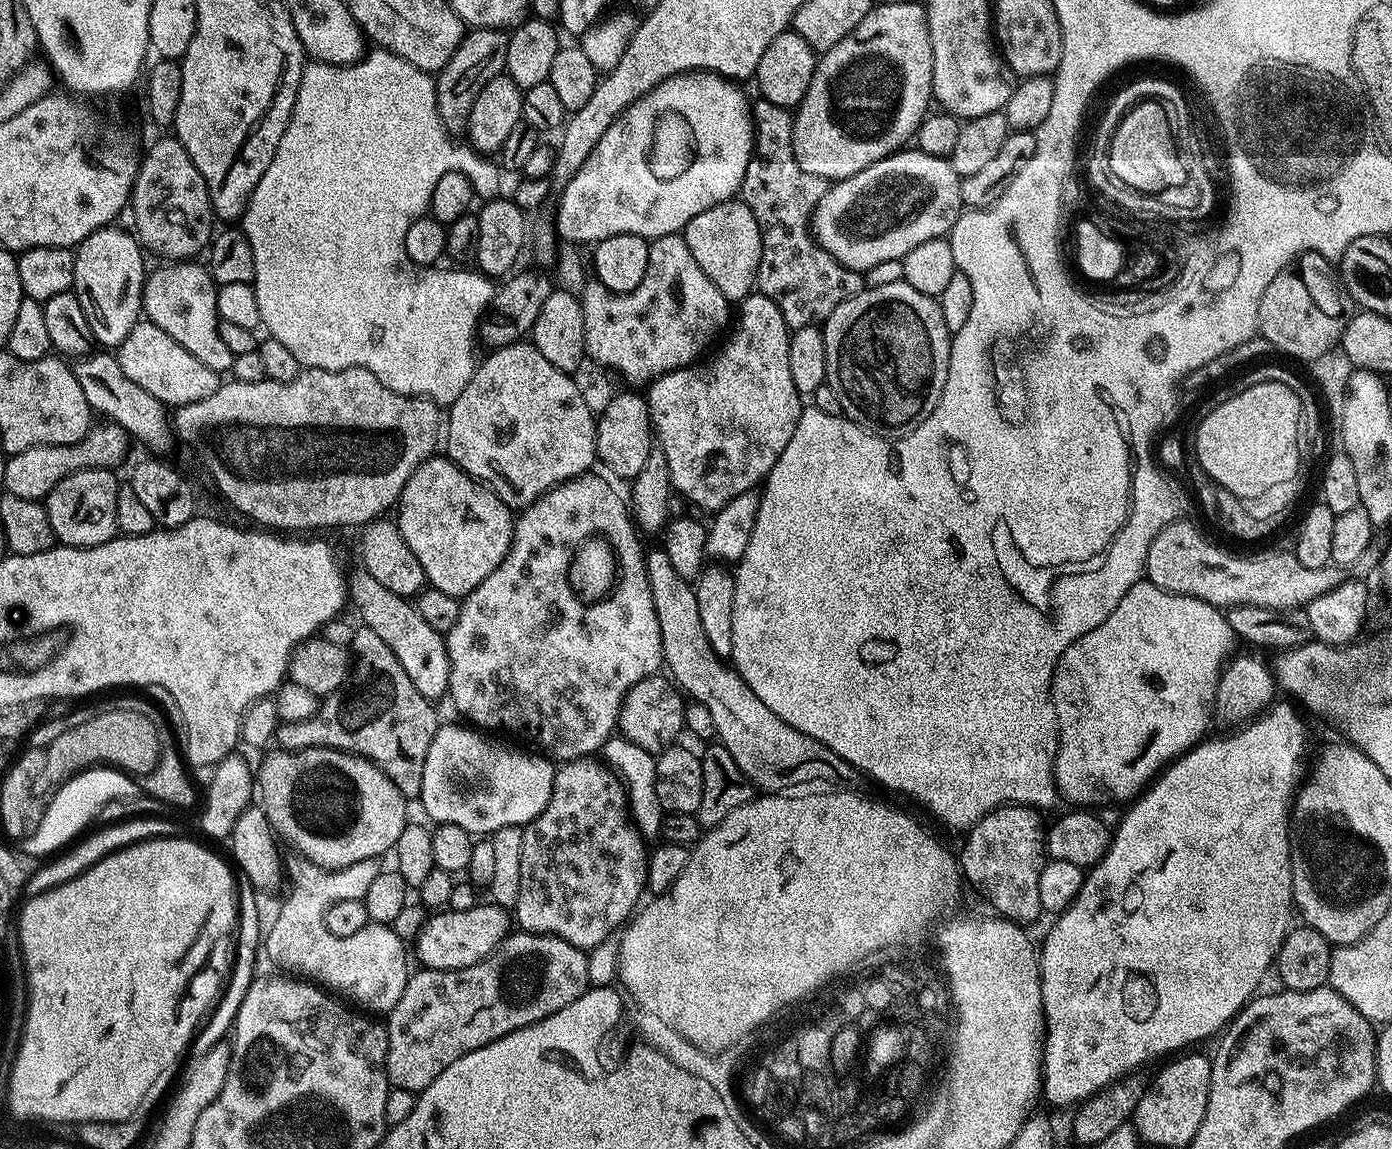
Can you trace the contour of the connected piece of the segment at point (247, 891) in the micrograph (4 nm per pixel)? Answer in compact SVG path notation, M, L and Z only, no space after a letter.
M237 871L235 877L236 895L238 897L238 931L234 936L234 963L231 965L230 975L226 980L228 989L225 990L220 1005L213 1012L210 1012L210 1015L203 1021L202 1027L195 1033L194 1039L191 1041L190 1056L193 1061L202 1058L202 1054L206 1054L206 1050L210 1050L215 1044L221 1043L231 1033L236 1023L238 1010L242 1006L242 998L254 979L252 967L256 964L256 951L259 953L262 948L258 936L257 903L254 902L256 888L250 882L246 873Z

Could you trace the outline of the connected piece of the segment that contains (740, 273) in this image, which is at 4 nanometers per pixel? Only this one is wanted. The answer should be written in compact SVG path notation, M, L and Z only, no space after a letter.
M733 198L722 202L718 206L710 206L710 210L702 210L702 214L694 214L694 218L690 218L690 222L684 227L682 233L686 246L690 246L690 254L694 254L694 262L698 262L698 266L702 266L702 270L706 274L706 278L710 278L710 282L714 282L714 286L718 286L718 290L730 302L739 302L745 300L746 297L753 295L756 288L756 275L758 274L758 266L762 262L762 232L758 226L758 222L754 218L754 214L750 214L750 206L746 206L743 200Z

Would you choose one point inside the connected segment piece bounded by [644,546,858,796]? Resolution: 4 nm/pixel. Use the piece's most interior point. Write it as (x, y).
(777, 759)

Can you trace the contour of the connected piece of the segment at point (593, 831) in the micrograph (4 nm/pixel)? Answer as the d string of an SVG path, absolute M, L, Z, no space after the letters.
M581 758L561 763L556 768L556 777L553 782L553 793L550 794L549 804L538 817L533 818L523 826L524 838L522 840L522 878L518 890L518 902L514 909L514 920L525 932L537 932L547 936L557 936L570 942L576 948L591 950L597 948L601 942L609 939L616 927L619 929L637 911L641 903L640 895L645 895L648 882L649 849L644 849L645 837L633 826L628 815L626 788L619 776L603 763L595 764L595 759Z

